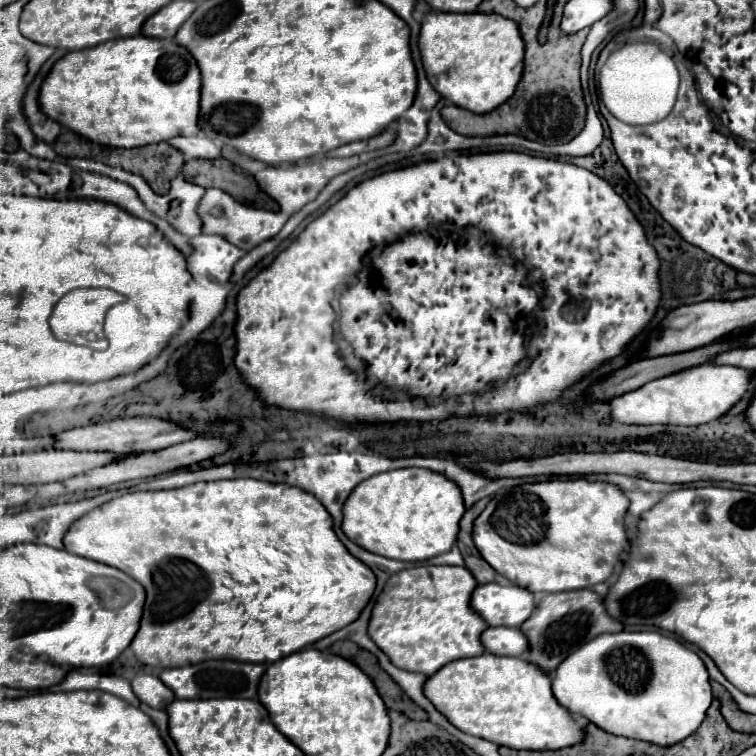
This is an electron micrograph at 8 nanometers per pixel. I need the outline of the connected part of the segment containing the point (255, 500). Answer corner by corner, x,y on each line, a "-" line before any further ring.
230,479
230,481
192,483
192,485
186,485
180,489
168,489
168,491
128,493
112,499
110,503
104,503
100,509
94,509
92,513
88,513
88,517
78,519
68,531
70,533
66,533
64,537
66,551
122,569
124,573
128,573
130,577
134,577
146,587
148,597
146,597
144,617
140,621
140,629
130,649
134,651
136,659
148,667
160,667
160,669
182,667
182,665
192,665
196,661
206,661
206,659
234,659
234,661
246,661
246,663
278,661
280,657
286,657
308,645
314,645
316,641
356,621
376,591
374,571
366,563
356,559
338,541
332,527
332,517
324,509
324,505
312,493
298,487
286,487
280,483
266,483
258,479

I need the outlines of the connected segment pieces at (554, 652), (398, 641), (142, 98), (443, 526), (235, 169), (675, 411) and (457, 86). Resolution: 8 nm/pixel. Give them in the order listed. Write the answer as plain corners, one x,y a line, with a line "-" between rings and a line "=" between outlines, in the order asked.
580,589
580,591
564,591
564,593
550,593
544,595
538,601
536,613
532,619
524,621
520,625
520,631
526,633
530,641
530,651
526,655
528,661
536,663
544,671
552,673
574,649
584,645
584,641
590,641
592,637
600,633
616,633
622,631
624,625
610,617
604,605
604,597
590,591
590,589
=
424,565
394,573
394,577
390,577
374,605
368,629
370,637
376,641
376,645
380,645
380,649
384,649
384,653
390,657
394,665
400,665
400,669
408,671
420,671
428,677
450,661
482,655
486,649
480,641
480,635
488,629
488,623
472,609
472,593
476,587
476,577
470,569
464,567
=
146,35
112,39
90,49
70,51
52,67
40,89
42,111
74,133
110,147
142,147
150,143
170,141
178,135
198,135
200,125
200,91
202,75
192,53
174,39
156,39
=
406,467
378,473
354,489
344,505
342,529
372,553
400,561
426,561
452,549
464,513
464,497
454,481
430,469
=
224,157
212,161
208,159
188,161
184,167
184,177
190,183
196,183
204,189
218,187
222,191
228,191
234,199
238,199
244,205
266,211
278,211
278,203
256,185
252,173
244,171
242,167
234,165
=
698,365
646,383
610,401
610,419
624,425
704,425
728,413
750,389
754,371
730,365
=
430,11
422,21
420,53
432,87
472,113
490,113
512,97
524,71
524,39
518,23
496,13

